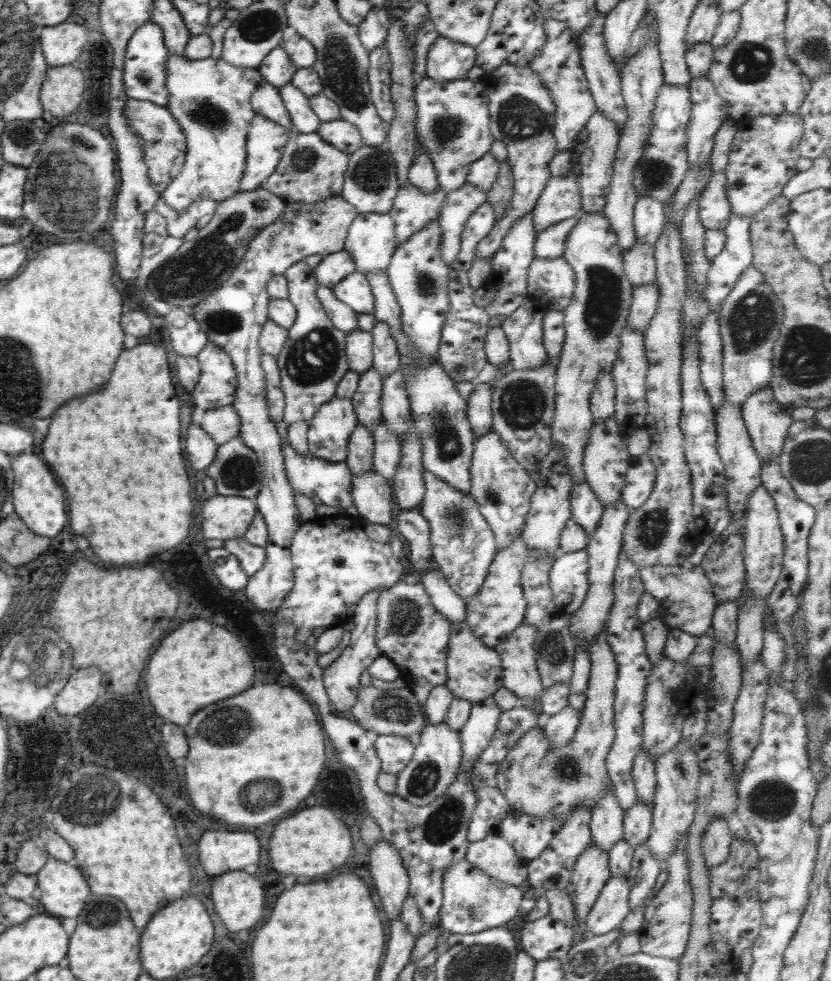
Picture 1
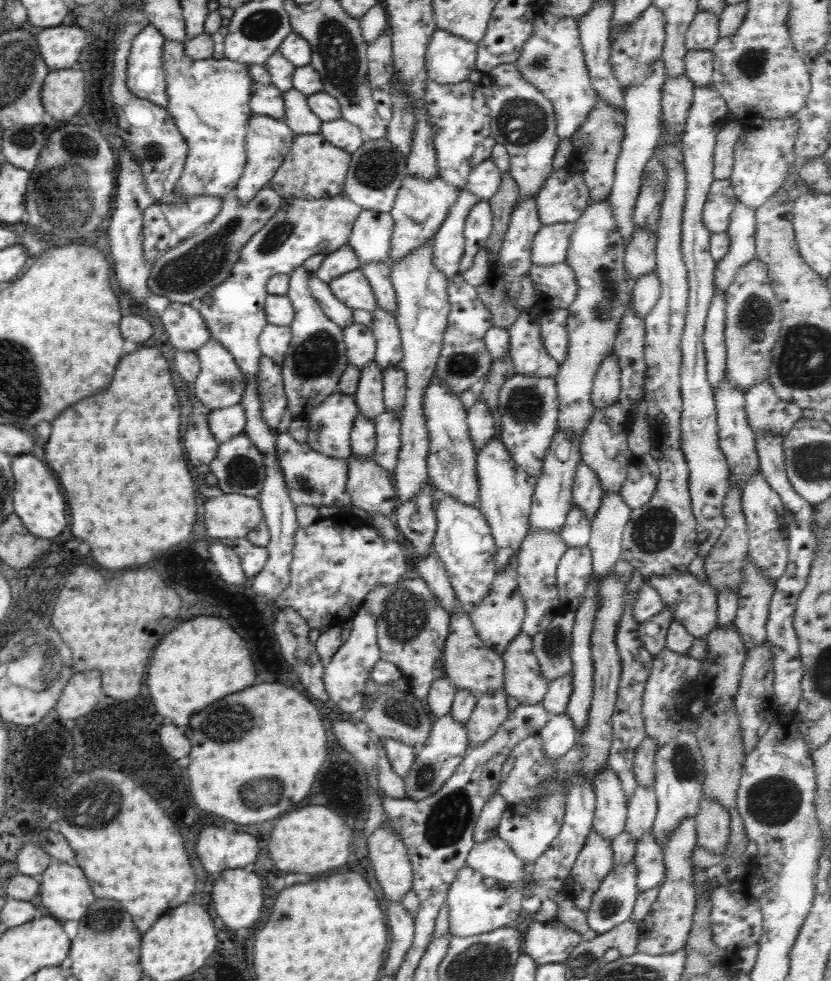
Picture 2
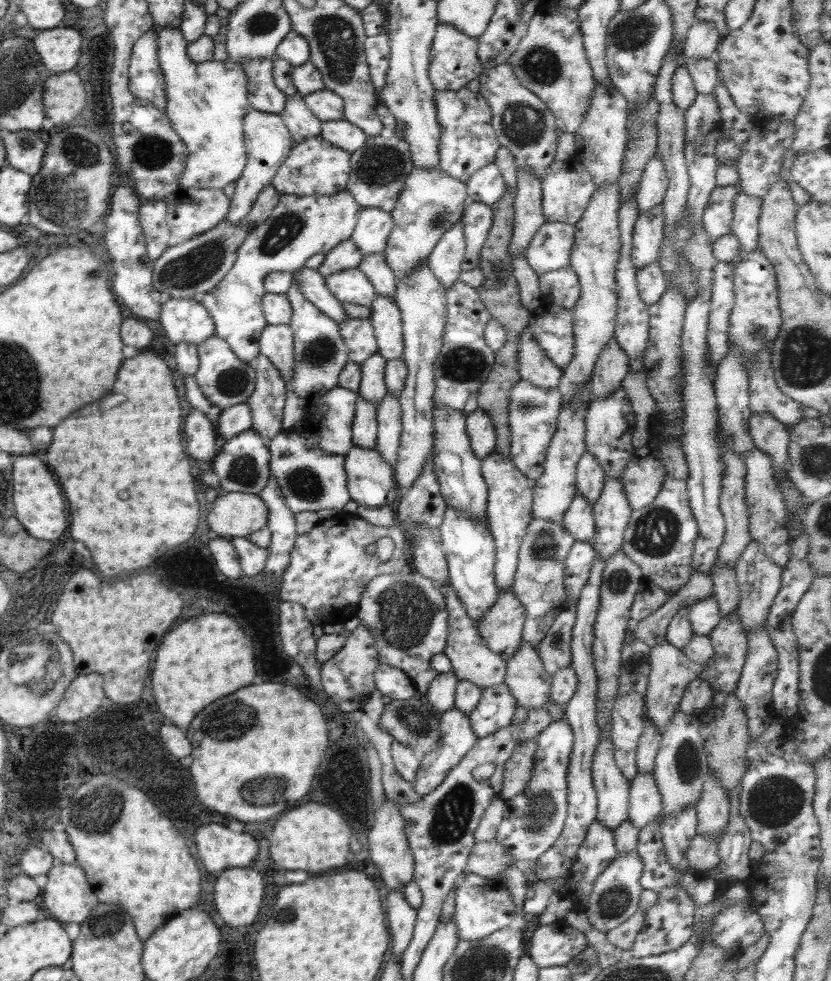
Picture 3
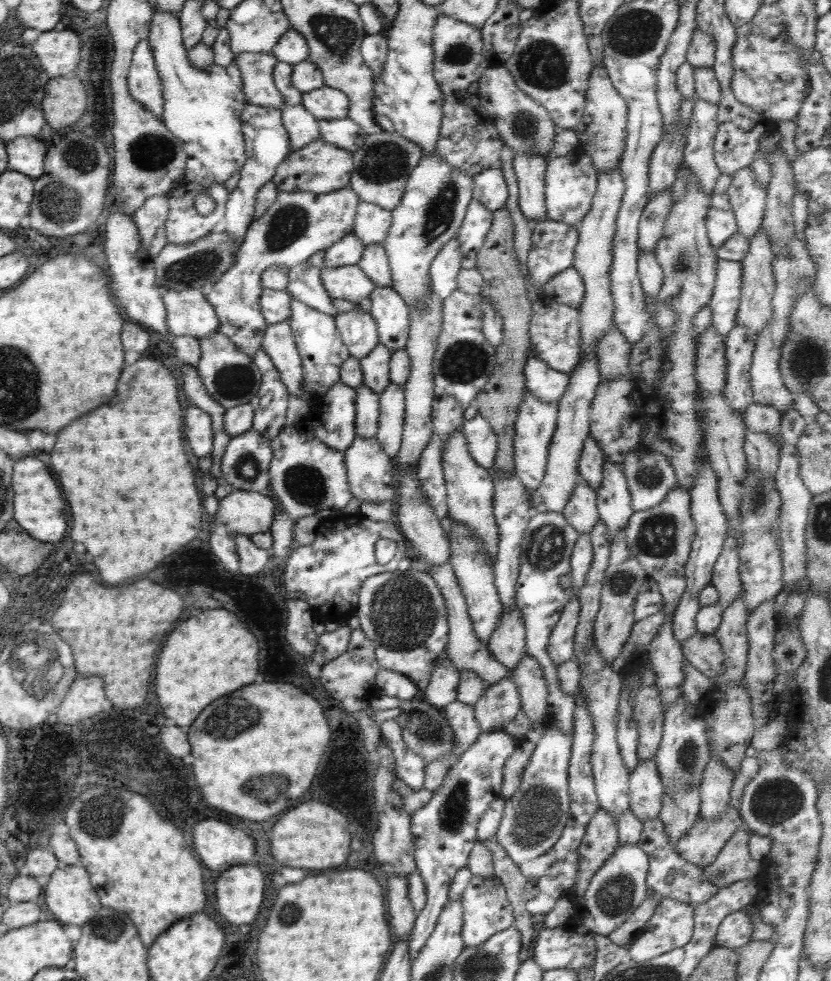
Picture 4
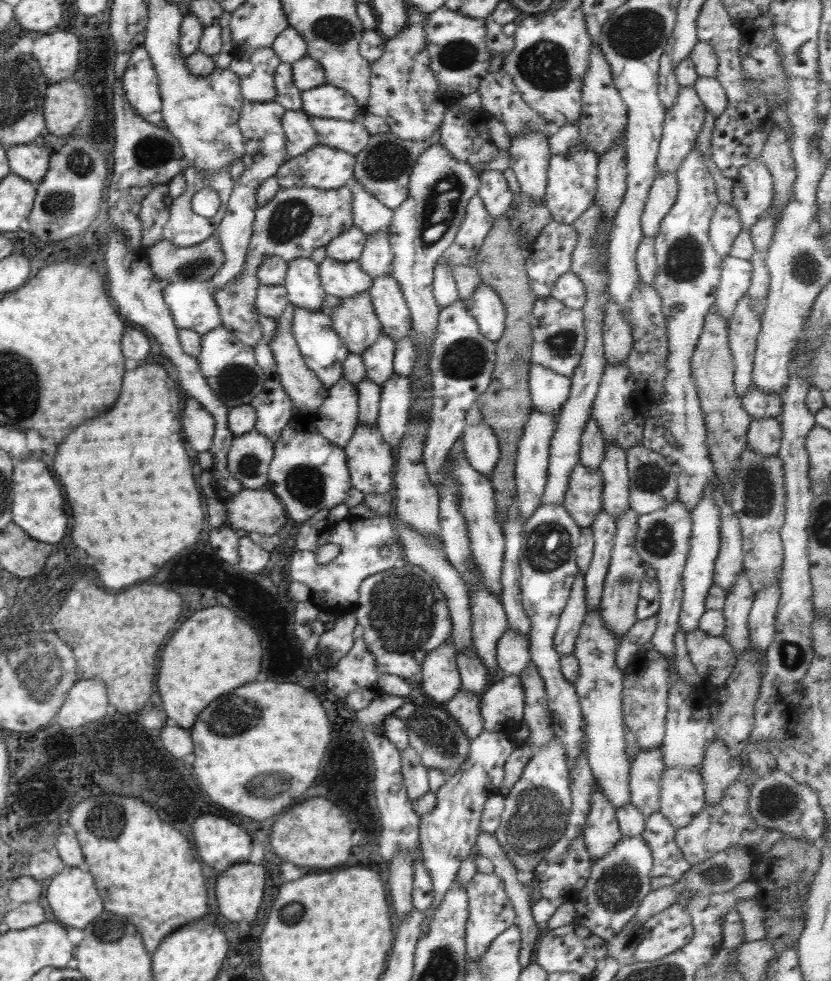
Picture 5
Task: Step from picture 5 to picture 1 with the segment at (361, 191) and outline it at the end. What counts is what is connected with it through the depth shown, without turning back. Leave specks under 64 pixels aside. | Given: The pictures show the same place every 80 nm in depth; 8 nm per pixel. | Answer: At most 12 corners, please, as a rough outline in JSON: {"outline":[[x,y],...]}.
{"outline":[[368,212],[352,221],[343,250],[355,271],[387,269],[393,218]]}

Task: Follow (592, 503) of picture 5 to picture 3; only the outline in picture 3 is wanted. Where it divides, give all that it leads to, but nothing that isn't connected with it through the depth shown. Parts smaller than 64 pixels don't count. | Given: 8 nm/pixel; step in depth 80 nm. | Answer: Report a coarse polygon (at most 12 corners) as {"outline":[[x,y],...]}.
{"outline":[[576,493],[563,517],[575,540],[595,533],[591,502]]}

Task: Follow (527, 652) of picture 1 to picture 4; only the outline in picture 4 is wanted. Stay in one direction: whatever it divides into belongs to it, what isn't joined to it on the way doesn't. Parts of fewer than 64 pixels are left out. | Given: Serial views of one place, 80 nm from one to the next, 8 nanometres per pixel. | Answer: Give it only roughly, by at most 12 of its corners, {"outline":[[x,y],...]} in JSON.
{"outline":[[526,653],[507,676],[521,710],[546,724],[549,690],[540,663]]}

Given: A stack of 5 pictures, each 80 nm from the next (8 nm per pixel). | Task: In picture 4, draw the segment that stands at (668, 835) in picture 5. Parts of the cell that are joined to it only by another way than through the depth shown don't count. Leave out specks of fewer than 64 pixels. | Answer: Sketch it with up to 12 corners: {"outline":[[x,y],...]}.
{"outline":[[657,817],[639,840],[657,896],[696,905],[719,889],[669,843]]}

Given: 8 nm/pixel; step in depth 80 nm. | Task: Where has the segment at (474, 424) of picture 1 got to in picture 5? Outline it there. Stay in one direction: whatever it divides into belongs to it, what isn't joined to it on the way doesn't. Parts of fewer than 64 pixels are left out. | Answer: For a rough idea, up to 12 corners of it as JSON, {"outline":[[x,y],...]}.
{"outline":[[485,422],[465,425],[468,464],[486,480],[500,460],[498,437]]}

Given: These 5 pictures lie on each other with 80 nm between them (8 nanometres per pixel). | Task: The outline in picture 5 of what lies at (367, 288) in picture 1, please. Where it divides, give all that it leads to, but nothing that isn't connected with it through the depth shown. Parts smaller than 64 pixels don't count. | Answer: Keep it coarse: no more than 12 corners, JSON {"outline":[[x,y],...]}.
{"outline":[[326,257],[318,276],[325,293],[354,296],[373,285],[356,260]]}

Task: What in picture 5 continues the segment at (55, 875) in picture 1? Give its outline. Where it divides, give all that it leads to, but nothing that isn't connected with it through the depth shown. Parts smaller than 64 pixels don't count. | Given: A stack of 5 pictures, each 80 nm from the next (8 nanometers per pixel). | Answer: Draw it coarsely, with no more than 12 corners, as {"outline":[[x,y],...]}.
{"outline":[[66,867],[52,877],[50,910],[84,930],[105,910],[94,877]]}

